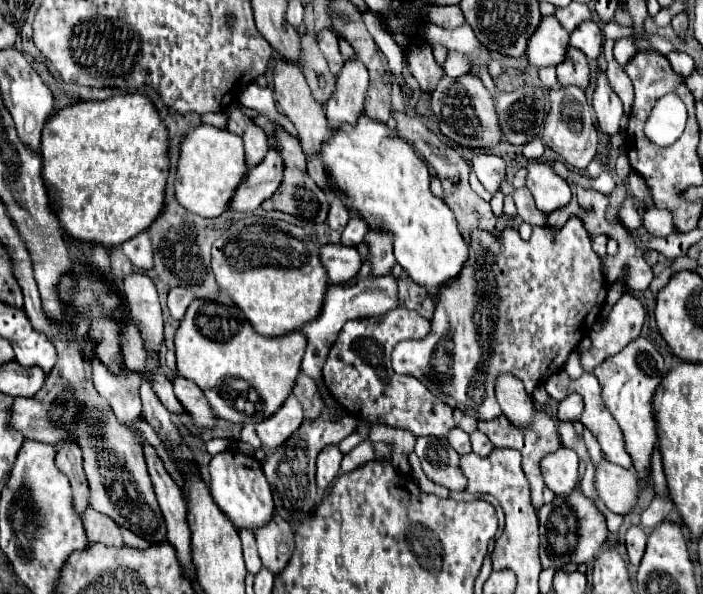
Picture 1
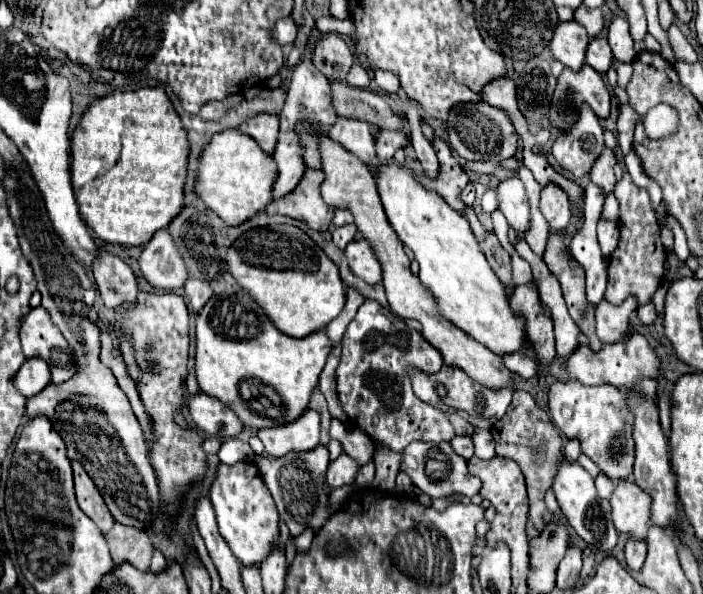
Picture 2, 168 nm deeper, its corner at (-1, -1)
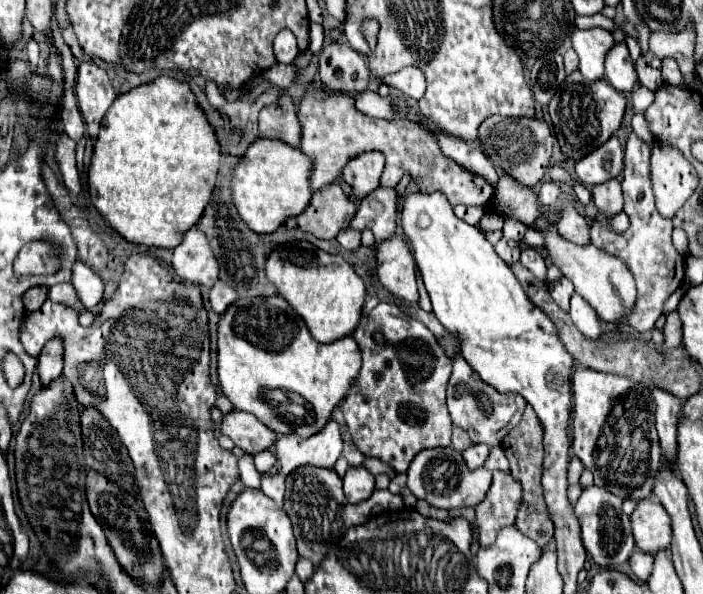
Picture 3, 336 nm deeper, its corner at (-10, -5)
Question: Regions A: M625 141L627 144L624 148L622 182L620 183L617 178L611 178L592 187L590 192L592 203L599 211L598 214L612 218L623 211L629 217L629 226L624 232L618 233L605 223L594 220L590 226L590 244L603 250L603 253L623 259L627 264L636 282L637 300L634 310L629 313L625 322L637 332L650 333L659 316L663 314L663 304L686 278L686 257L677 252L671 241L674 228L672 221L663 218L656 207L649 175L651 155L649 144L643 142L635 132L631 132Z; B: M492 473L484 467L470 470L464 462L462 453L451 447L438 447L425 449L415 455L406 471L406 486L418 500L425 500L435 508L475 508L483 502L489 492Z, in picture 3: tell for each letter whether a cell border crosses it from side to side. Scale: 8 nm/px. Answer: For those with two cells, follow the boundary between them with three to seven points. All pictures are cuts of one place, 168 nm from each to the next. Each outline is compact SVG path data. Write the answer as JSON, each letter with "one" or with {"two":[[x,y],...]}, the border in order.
{"A":{"two":[[620,183],[622,197],[623,210]]},"B":"one"}

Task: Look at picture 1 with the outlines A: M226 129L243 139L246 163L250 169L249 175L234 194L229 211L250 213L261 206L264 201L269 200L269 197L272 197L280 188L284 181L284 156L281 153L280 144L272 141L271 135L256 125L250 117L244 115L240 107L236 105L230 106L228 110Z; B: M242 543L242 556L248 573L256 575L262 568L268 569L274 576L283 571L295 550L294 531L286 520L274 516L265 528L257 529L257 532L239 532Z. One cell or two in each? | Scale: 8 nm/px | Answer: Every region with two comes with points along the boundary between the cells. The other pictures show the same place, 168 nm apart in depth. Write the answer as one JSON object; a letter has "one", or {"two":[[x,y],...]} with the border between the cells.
{"A":{"two":[[271,140],[268,150],[262,159],[250,169]]},"B":{"two":[[254,532],[257,554],[262,567]]}}

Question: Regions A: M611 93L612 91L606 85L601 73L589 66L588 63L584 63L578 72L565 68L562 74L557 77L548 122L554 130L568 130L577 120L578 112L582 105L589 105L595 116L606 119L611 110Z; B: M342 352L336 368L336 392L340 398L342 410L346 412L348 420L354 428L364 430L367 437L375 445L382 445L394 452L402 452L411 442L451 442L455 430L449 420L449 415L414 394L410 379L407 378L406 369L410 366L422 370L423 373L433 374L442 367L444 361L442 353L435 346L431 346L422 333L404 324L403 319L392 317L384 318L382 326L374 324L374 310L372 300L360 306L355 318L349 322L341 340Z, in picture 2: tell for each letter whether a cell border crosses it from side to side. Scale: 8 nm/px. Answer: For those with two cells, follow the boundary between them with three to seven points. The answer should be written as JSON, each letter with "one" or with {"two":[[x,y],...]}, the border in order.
{"A":"one","B":"one"}

